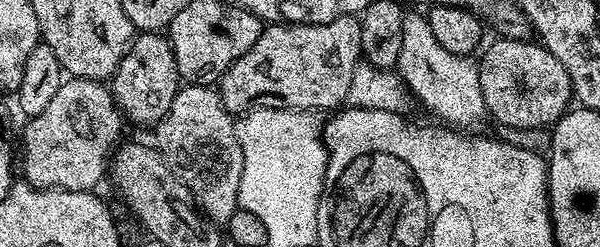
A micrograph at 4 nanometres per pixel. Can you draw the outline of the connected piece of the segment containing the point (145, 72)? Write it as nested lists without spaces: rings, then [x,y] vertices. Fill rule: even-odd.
[[[146,31],[138,34],[119,61],[117,72],[111,80],[111,94],[117,110],[126,120],[141,127],[156,128],[171,109],[171,101],[177,95],[182,82],[175,65],[175,53],[164,34]]]

